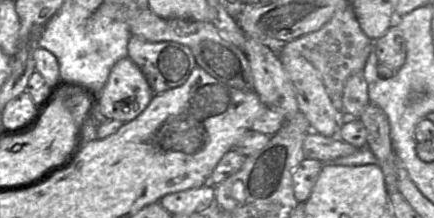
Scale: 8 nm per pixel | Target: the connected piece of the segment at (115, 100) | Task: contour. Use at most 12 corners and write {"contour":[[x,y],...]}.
{"contour":[[129,58],[97,96],[107,119],[128,122],[154,92]]}

